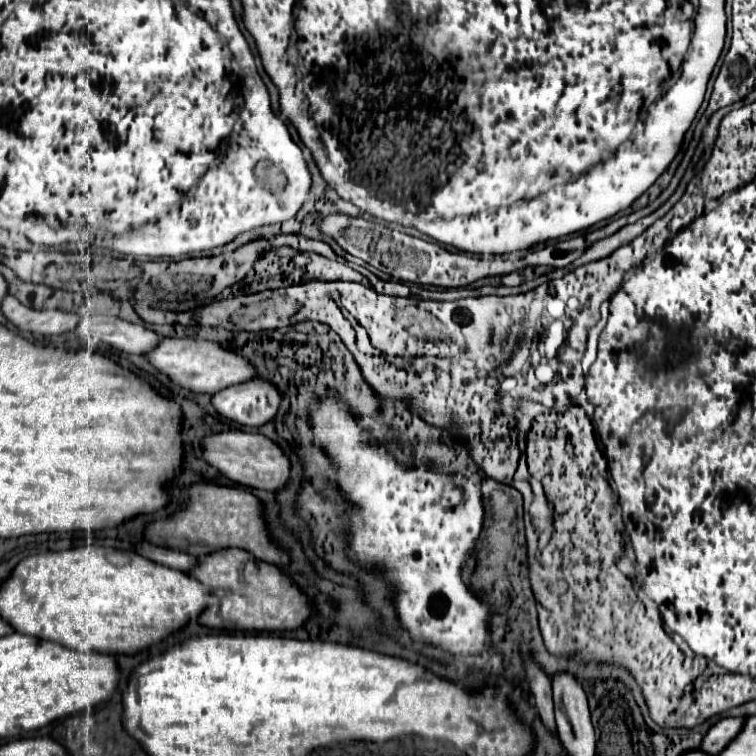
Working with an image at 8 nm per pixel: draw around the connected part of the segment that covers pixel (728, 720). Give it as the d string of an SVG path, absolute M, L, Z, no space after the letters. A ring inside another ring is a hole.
M725 717L717 721L715 725L711 725L707 735L703 737L699 749L709 755L717 755L741 731L743 723L745 723L743 717Z

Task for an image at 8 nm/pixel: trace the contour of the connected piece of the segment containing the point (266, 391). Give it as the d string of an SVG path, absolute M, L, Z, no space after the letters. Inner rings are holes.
M249 379L213 393L211 407L239 425L259 427L271 421L279 407L279 393L263 379Z

